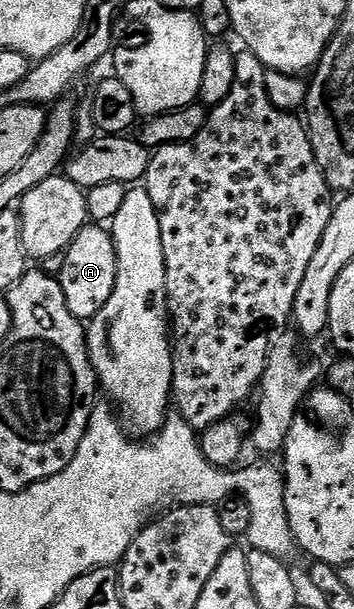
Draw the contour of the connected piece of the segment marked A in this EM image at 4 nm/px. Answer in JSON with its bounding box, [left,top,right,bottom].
[57,224,117,320]

